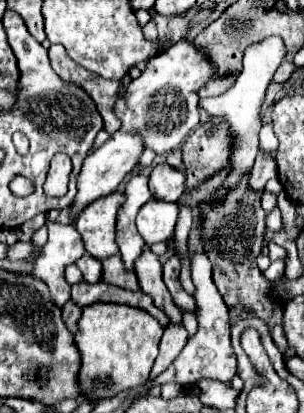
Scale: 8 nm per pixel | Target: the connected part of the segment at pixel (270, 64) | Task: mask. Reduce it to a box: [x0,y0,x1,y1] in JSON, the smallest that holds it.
[199,38,286,206]

